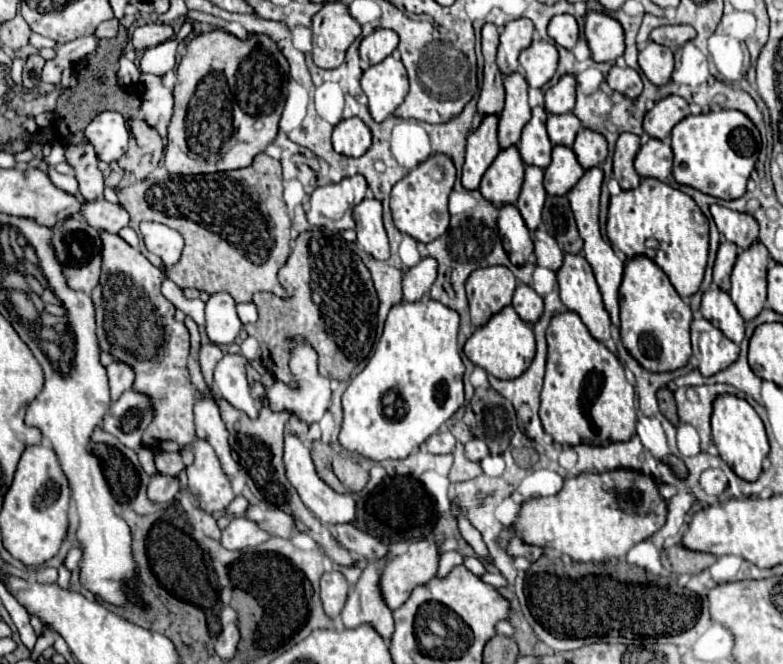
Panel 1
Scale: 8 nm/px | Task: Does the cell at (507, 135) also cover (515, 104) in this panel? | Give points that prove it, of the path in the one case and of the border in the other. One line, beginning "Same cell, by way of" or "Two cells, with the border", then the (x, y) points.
Same cell, by way of (505, 118)

